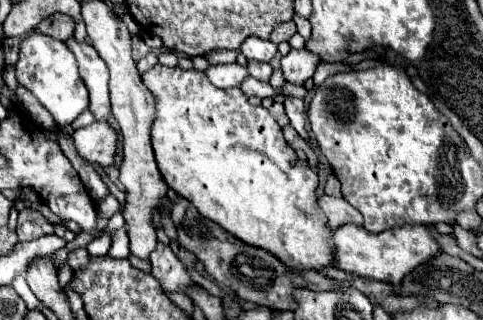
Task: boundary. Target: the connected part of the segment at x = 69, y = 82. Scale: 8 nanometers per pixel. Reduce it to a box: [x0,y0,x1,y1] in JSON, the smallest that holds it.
[16,34,88,128]

